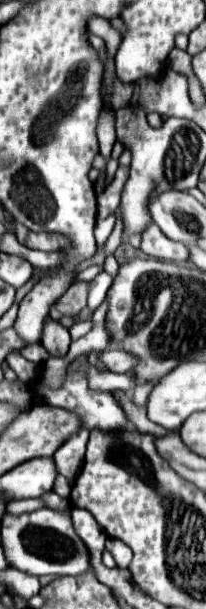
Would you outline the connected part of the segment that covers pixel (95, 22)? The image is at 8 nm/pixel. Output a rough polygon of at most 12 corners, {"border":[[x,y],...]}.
{"border":[[88,19],[88,31],[102,37],[110,51],[110,63],[120,45],[120,31],[106,19]]}

